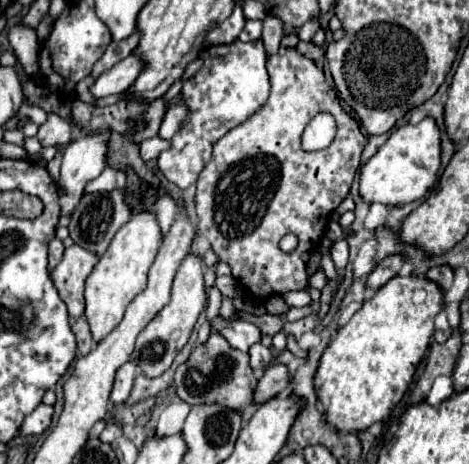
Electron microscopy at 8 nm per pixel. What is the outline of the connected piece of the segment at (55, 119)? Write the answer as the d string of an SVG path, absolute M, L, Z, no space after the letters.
M49 112L45 124L39 126L37 138L43 146L67 146L71 142L71 124L61 116Z

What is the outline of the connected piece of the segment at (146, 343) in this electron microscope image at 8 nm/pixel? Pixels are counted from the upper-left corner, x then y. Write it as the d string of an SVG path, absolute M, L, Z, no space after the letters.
M191 254L183 260L183 264L179 266L177 276L173 280L173 290L171 290L169 304L139 334L131 360L139 366L143 376L147 376L147 378L161 376L171 366L171 362L175 360L177 352L187 344L189 334L191 334L199 314L203 312L205 304L207 304L207 294L205 294L205 286L203 286L203 270L201 270L201 266L203 266L203 262L197 256L191 256Z

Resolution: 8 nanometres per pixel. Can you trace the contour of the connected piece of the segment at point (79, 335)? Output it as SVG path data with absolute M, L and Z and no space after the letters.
M81 316L79 320L75 320L75 322L71 324L71 330L73 330L75 340L77 340L77 358L89 354L91 348L95 346L95 342L93 342L93 338L91 338L91 332L89 332L89 326L87 326L85 316Z

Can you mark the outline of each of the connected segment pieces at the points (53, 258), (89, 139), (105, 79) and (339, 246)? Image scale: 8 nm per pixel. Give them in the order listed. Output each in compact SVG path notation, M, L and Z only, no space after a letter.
M53 238L51 242L49 242L49 264L47 264L47 270L51 272L57 264L59 264L59 260L61 260L61 256L63 256L63 242L59 240L59 238Z
M109 130L87 134L65 148L61 176L57 186L63 190L59 196L61 216L71 216L83 196L83 188L89 180L97 178L105 168Z
M131 54L125 60L117 62L111 70L107 70L99 78L95 78L93 86L89 88L93 98L103 98L103 96L125 92L135 82L141 68L143 68L143 62L135 54Z
M337 240L337 242L333 242L331 258L333 258L335 266L339 266L339 268L347 266L347 260L349 260L349 246L347 246L345 240Z

